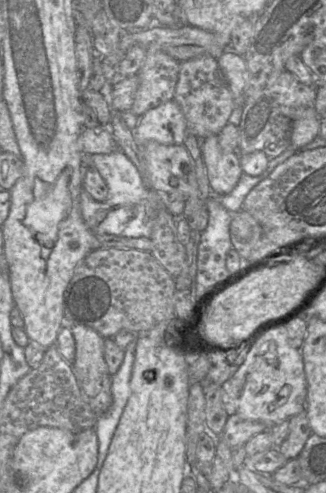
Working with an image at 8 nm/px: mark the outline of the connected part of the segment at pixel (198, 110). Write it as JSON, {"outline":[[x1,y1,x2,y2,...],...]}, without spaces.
{"outline":[[208,54,180,62,174,101,185,116,187,134,192,134,200,140,217,135,226,126,232,111,237,106,217,60]]}

